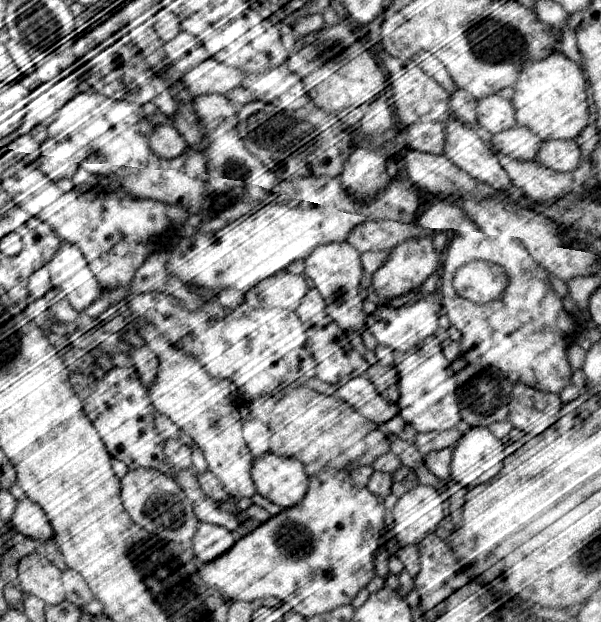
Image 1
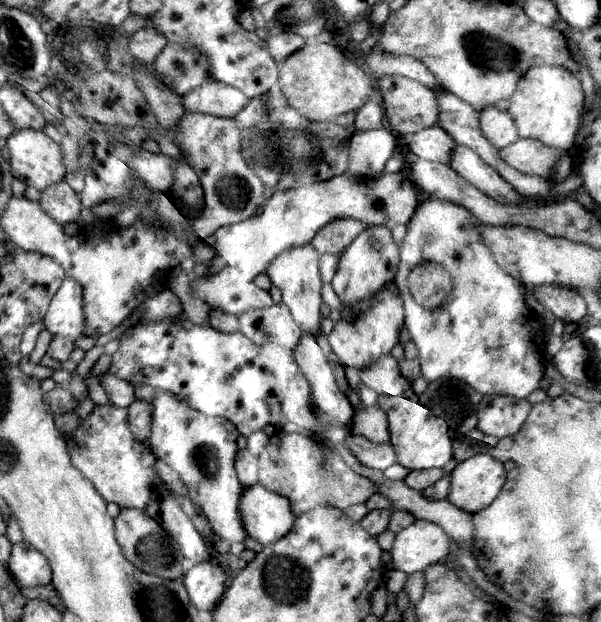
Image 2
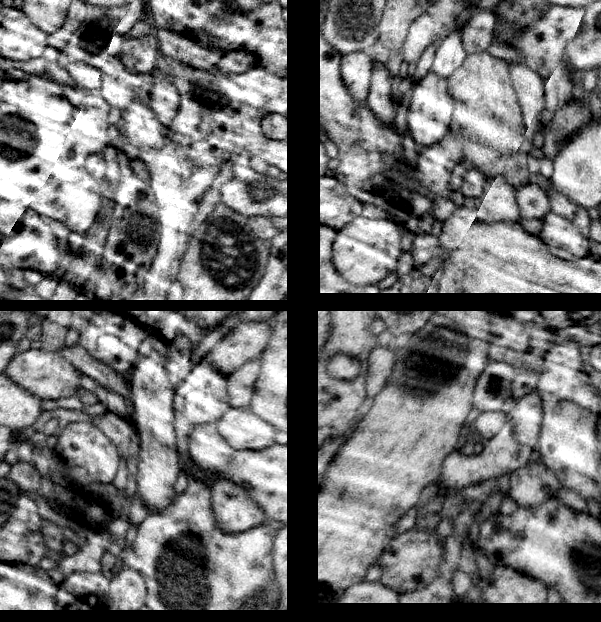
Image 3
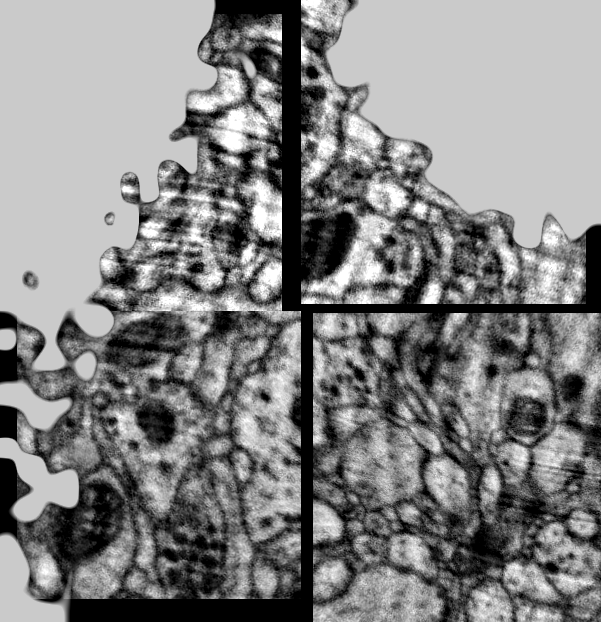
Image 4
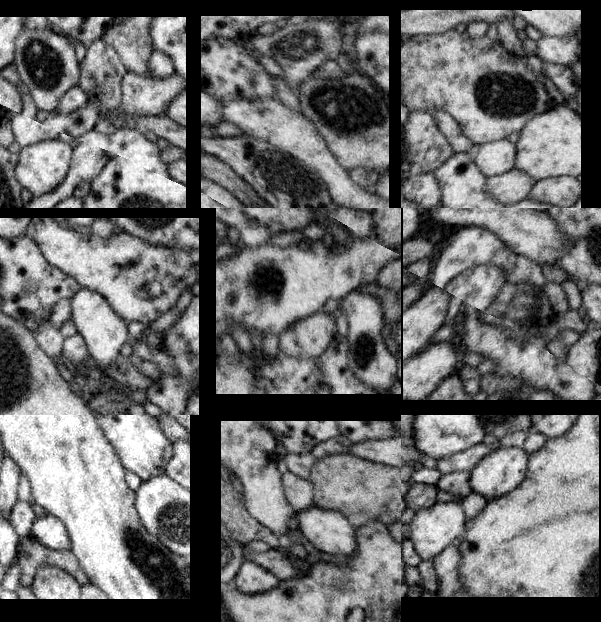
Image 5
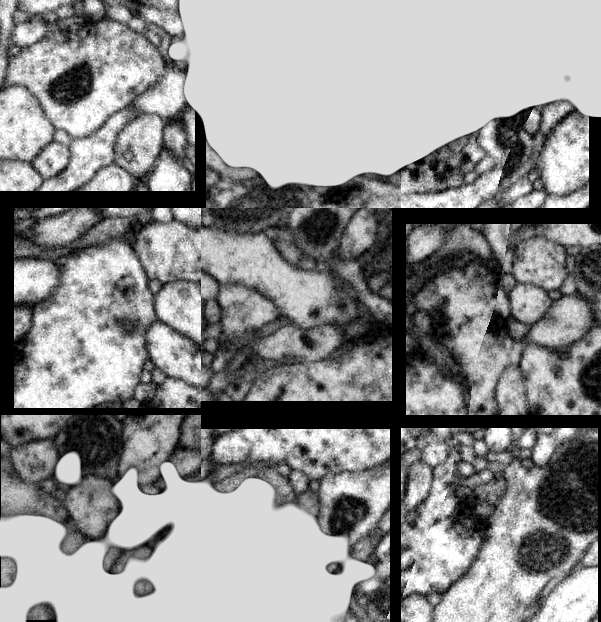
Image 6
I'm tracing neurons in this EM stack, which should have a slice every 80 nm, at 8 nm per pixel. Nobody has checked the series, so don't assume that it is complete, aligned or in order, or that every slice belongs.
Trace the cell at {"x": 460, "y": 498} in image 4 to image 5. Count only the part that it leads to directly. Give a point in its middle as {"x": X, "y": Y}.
{"x": 330, "y": 532}

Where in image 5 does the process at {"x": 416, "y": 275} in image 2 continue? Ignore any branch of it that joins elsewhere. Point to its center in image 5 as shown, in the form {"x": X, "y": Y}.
{"x": 473, "y": 292}

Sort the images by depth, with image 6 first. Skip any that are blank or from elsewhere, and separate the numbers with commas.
6, 2, 1, 5, 3, 4

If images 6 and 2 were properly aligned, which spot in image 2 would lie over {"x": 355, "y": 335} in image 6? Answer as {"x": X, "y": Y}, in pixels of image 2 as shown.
{"x": 217, "y": 310}

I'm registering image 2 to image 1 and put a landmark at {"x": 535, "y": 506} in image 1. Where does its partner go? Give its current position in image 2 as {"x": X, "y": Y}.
{"x": 545, "y": 520}

